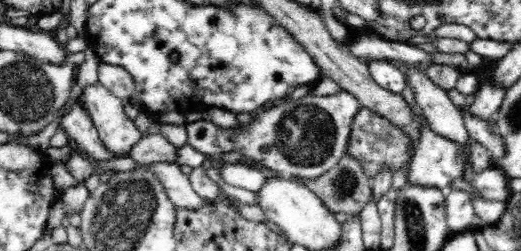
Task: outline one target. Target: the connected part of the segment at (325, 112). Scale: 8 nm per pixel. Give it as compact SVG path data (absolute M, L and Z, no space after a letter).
M347 90L334 95L308 94L292 102L278 101L264 109L262 117L242 119L239 128L221 130L203 119L186 123L187 143L215 159L226 151L239 151L256 159L263 170L271 169L282 178L319 177L344 156L353 116L361 107L360 99Z

